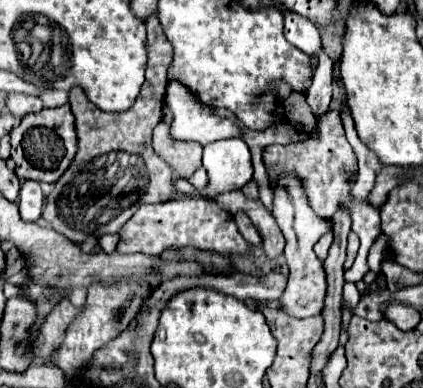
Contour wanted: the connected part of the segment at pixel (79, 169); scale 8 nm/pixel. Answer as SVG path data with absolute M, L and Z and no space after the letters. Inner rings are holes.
M147 17L145 21L147 27L147 75L145 83L141 87L141 93L137 101L133 103L131 109L123 113L105 113L91 101L87 101L87 95L77 87L71 89L69 93L69 105L73 109L75 121L77 121L77 137L79 137L79 151L75 155L75 161L69 165L69 169L63 173L63 177L55 183L55 189L47 195L47 203L43 207L43 219L51 223L51 227L71 239L73 243L81 245L89 237L103 237L107 233L117 233L129 219L131 215L145 203L163 203L167 201L173 191L175 191L175 179L173 179L173 169L155 155L151 149L151 133L155 125L161 121L163 115L163 95L167 87L167 67L173 55L171 43L163 35L163 29L159 25L157 17Z

